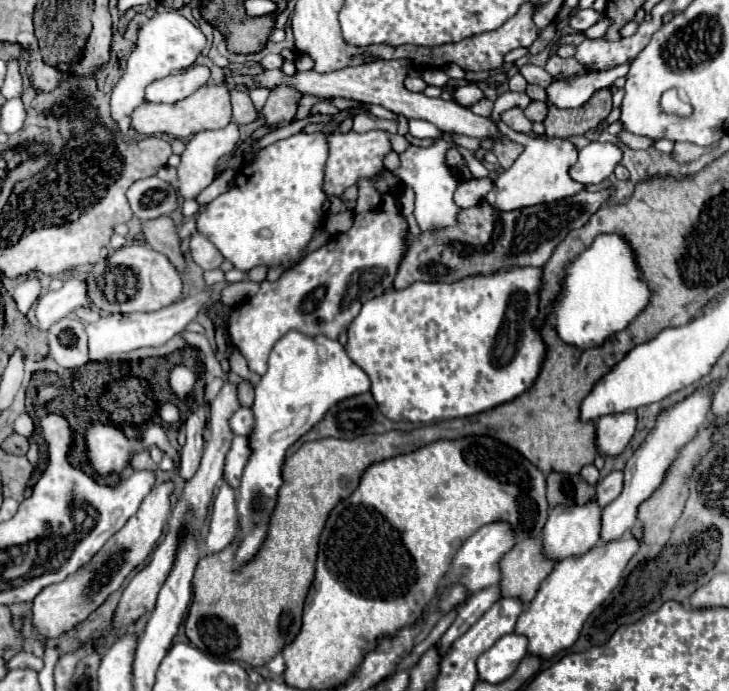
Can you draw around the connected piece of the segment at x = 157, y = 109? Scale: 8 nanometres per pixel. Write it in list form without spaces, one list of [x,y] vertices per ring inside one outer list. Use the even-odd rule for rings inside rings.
[[[231,77],[227,79],[227,83],[223,85],[205,85],[199,87],[193,95],[171,103],[171,105],[157,105],[157,103],[141,103],[141,107],[137,107],[131,113],[131,127],[143,135],[157,135],[157,133],[167,133],[175,139],[183,139],[183,137],[191,137],[197,135],[197,131],[209,131],[209,129],[221,129],[227,127],[231,123],[231,101],[229,101],[229,91],[233,85],[239,83],[239,77]]]

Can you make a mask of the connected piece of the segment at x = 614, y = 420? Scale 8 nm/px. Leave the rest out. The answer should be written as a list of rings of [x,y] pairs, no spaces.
[[[635,413],[605,415],[595,421],[595,447],[603,457],[617,457],[629,445],[635,433]]]

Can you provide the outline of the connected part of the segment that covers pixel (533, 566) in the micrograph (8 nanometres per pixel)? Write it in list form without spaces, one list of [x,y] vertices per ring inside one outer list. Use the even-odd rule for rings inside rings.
[[[537,539],[517,543],[499,563],[501,597],[513,597],[521,603],[531,601],[551,569],[553,561],[541,555],[541,545]]]

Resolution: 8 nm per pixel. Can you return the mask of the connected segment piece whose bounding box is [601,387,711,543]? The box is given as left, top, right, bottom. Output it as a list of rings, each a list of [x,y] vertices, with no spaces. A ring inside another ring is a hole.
[[[711,387],[697,389],[685,401],[677,403],[675,407],[663,411],[657,417],[655,429],[647,435],[645,443],[633,453],[633,457],[625,465],[625,471],[623,471],[625,473],[625,483],[623,483],[621,495],[613,503],[609,503],[603,509],[603,513],[601,513],[601,543],[609,543],[609,541],[615,541],[615,539],[621,539],[627,531],[633,529],[635,519],[637,519],[639,503],[645,501],[663,483],[665,471],[669,469],[669,465],[677,457],[679,449],[697,435],[699,425],[703,425],[703,421],[705,421],[705,415],[707,415],[707,409],[709,409],[709,401],[711,401]]]

